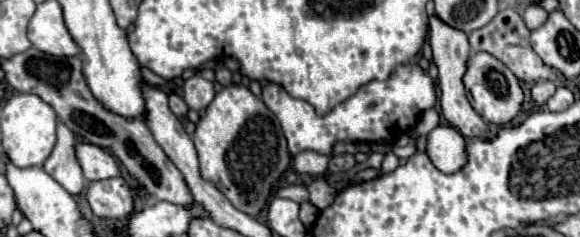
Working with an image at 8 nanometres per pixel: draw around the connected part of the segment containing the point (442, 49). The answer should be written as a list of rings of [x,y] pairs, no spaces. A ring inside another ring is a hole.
[[[431,16],[429,18],[429,30],[431,30],[431,36],[429,36],[429,42],[431,42],[431,48],[433,48],[433,60],[439,68],[439,88],[441,88],[441,108],[443,108],[443,116],[447,118],[447,122],[451,126],[455,126],[463,136],[467,138],[477,138],[477,136],[485,136],[485,130],[487,130],[487,124],[485,120],[471,108],[467,96],[465,96],[465,88],[463,88],[463,74],[467,70],[467,60],[471,56],[471,46],[469,46],[469,40],[467,40],[467,34],[457,30],[457,28],[451,28],[449,24],[441,22],[441,18],[437,16]]]

